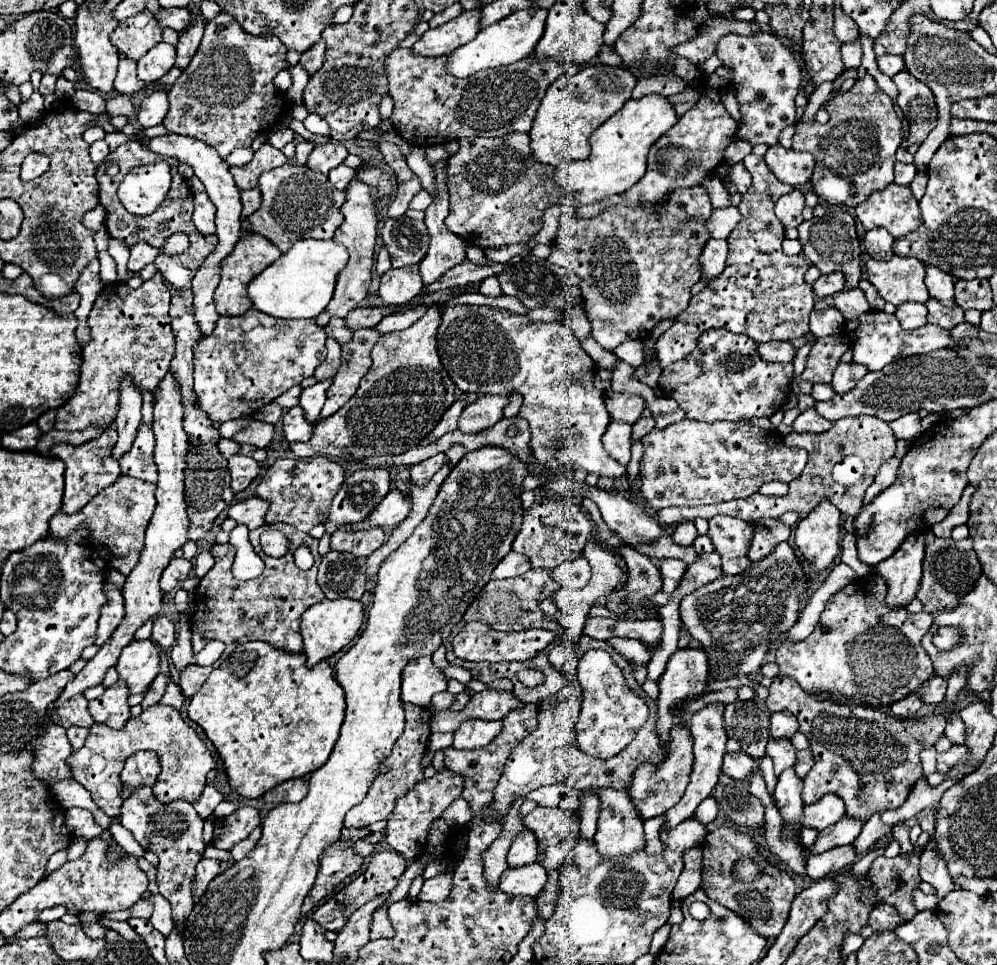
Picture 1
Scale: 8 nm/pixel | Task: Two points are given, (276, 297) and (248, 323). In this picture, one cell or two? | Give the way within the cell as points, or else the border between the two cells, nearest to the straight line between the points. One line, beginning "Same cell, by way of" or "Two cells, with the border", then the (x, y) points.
Two cells, with the border (252, 308), (258, 311), (262, 311), (262, 313), (270, 315), (270, 317), (277, 317), (280, 319), (302, 320), (315, 318)

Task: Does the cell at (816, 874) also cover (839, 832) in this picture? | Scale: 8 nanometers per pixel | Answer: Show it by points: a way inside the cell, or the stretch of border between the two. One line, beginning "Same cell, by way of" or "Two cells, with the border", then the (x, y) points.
Two cells, with the border (805, 858), (808, 858), (811, 854), (818, 854), (823, 853), (824, 851), (832, 850), (834, 847), (841, 847), (842, 845), (852, 844)

